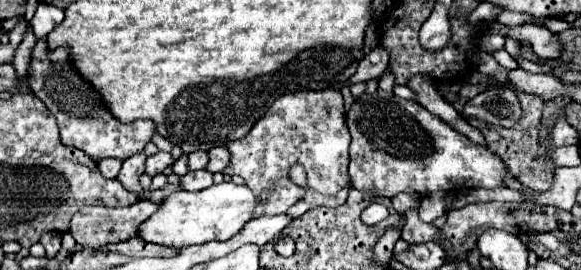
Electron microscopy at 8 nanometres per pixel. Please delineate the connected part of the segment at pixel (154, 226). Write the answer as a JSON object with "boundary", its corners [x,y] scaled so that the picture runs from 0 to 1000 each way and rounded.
{"boundary":[[[384,670],[346,707],[305,707],[281,744],[270,796],[253,811],[253,826],[239,841],[239,870],[253,893],[291,915],[325,915],[356,893],[391,893],[401,870],[408,870],[422,841],[422,826],[435,811],[442,759],[449,759],[449,737],[442,737],[425,685],[408,685],[401,670]]]}

